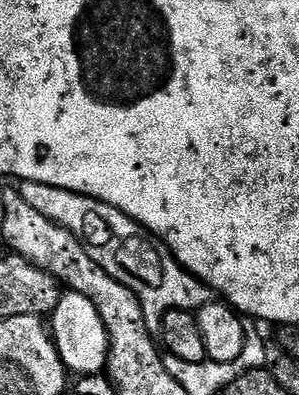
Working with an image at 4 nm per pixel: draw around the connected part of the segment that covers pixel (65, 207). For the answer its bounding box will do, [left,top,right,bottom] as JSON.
[20,180,216,330]

